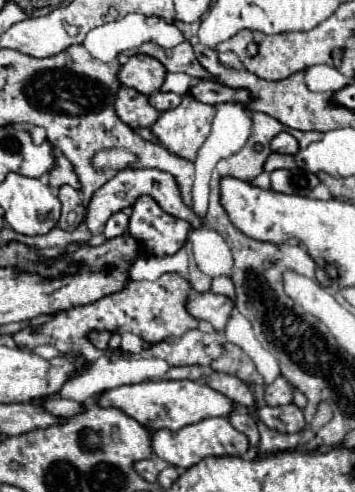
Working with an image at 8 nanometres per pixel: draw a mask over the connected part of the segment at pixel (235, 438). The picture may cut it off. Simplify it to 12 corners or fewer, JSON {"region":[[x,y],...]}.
{"region":[[227,417],[159,429],[151,449],[189,469],[203,457],[243,455],[249,441]]}

